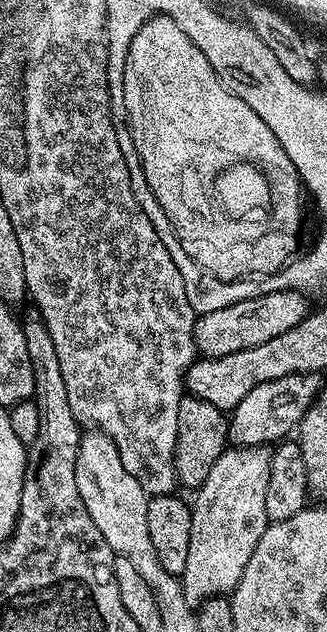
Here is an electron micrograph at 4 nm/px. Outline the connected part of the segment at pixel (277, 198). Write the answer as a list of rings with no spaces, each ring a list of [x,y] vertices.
[[[152,16],[143,27],[131,38],[125,69],[123,70],[122,98],[120,103],[125,106],[125,116],[129,119],[129,128],[133,131],[133,148],[138,152],[142,174],[145,175],[148,195],[153,195],[155,203],[161,207],[163,215],[169,219],[173,232],[178,236],[179,245],[204,271],[220,280],[240,280],[242,278],[268,278],[273,273],[281,271],[294,259],[293,251],[297,248],[297,239],[301,236],[301,215],[305,212],[306,197],[303,195],[303,185],[291,158],[287,156],[275,134],[267,123],[259,118],[259,114],[251,110],[246,102],[225,88],[217,76],[209,59],[187,38],[184,30],[170,16]]]

